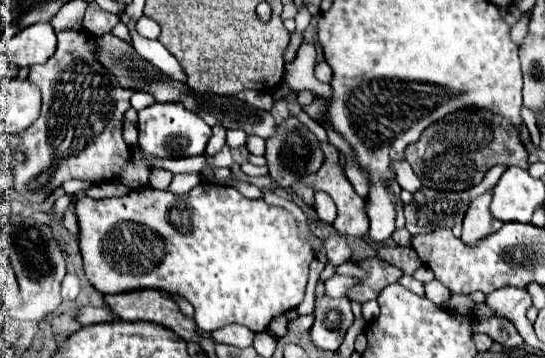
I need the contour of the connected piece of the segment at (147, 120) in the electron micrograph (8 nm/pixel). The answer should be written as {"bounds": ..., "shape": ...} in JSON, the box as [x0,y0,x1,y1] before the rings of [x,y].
{"bounds":[138,103,212,159],"shape":[[[152,103],[138,111],[138,147],[156,159],[180,159],[192,155],[204,155],[212,131],[196,113],[186,111],[182,103]]]}

